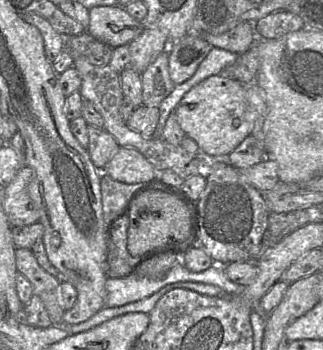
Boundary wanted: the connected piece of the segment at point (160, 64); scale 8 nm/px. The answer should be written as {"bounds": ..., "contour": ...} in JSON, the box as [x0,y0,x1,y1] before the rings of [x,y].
{"bounds":[142,52,175,107],"contour":[[[161,52],[142,73],[143,105],[159,107],[161,102],[173,91],[175,83],[170,78],[168,61],[168,53]]]}

